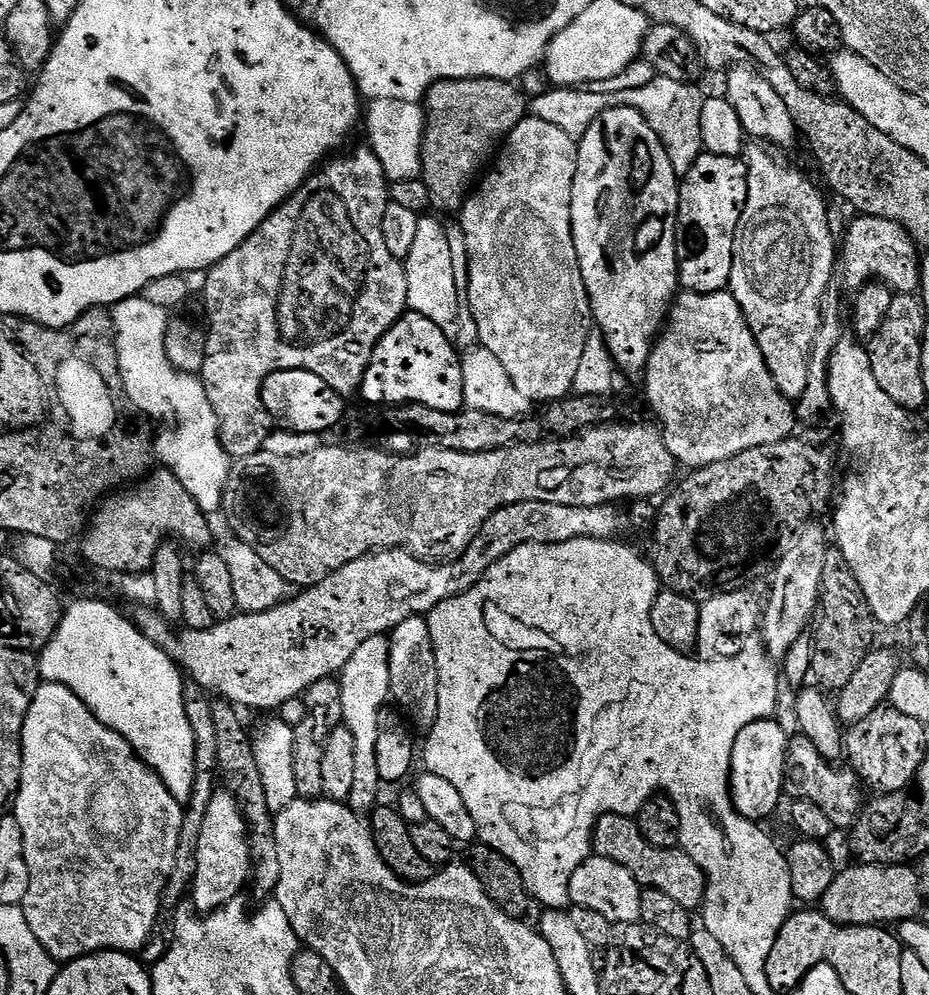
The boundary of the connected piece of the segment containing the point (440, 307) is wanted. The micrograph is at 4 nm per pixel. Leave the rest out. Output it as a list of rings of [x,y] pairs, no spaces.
[[[432,214],[420,216],[414,246],[410,249],[407,260],[403,261],[408,287],[408,306],[411,311],[422,314],[422,318],[430,318],[430,322],[434,322],[450,338],[456,338],[462,332],[462,293],[458,290],[458,282],[454,282],[457,253],[452,252],[452,240],[448,237],[447,230],[435,218],[437,219]]]

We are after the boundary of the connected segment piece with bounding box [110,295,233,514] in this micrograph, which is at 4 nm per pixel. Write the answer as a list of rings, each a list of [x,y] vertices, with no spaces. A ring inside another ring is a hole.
[[[143,295],[131,296],[111,305],[112,321],[116,327],[116,344],[118,366],[120,367],[120,380],[124,383],[126,394],[130,402],[138,411],[144,413],[153,425],[161,424],[154,432],[154,452],[165,469],[173,472],[186,486],[190,498],[198,502],[205,514],[219,513],[224,502],[224,487],[228,481],[228,474],[232,471],[233,461],[228,451],[220,441],[220,420],[214,414],[214,406],[210,406],[210,398],[206,398],[204,382],[199,375],[179,372],[170,362],[166,354],[166,330],[170,323],[170,314],[162,310],[162,306],[153,306],[146,302]]]

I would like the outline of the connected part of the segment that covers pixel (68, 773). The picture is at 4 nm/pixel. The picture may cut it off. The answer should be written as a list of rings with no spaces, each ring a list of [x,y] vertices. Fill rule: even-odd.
[[[41,683],[30,702],[26,722],[22,730],[22,782],[14,805],[18,826],[22,826],[22,850],[26,850],[26,866],[30,866],[30,890],[26,890],[22,910],[26,914],[26,927],[31,936],[38,938],[57,962],[71,962],[90,956],[93,952],[139,953],[139,948],[152,936],[156,919],[162,913],[162,897],[174,870],[174,854],[178,854],[178,838],[182,834],[185,805],[166,790],[162,778],[152,768],[140,761],[135,750],[114,730],[98,722],[86,702],[61,684]]]

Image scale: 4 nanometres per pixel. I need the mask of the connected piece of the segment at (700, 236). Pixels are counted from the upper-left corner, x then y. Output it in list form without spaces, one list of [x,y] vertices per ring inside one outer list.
[[[701,154],[679,181],[680,209],[676,219],[679,287],[689,292],[723,292],[734,262],[734,238],[748,193],[748,166],[735,156]]]

